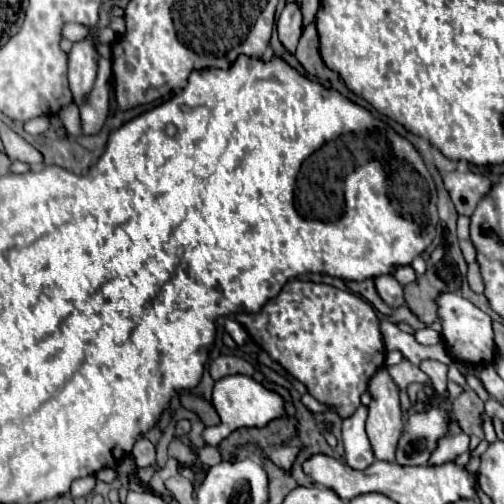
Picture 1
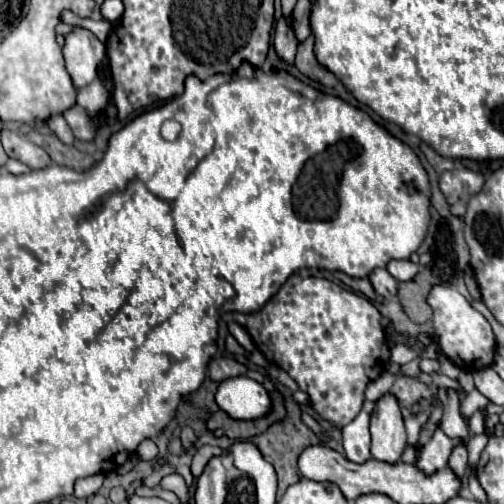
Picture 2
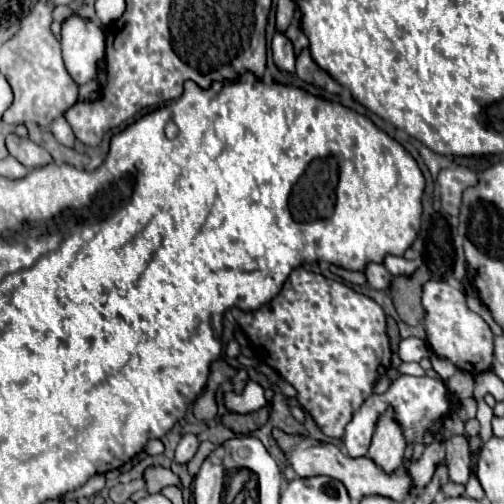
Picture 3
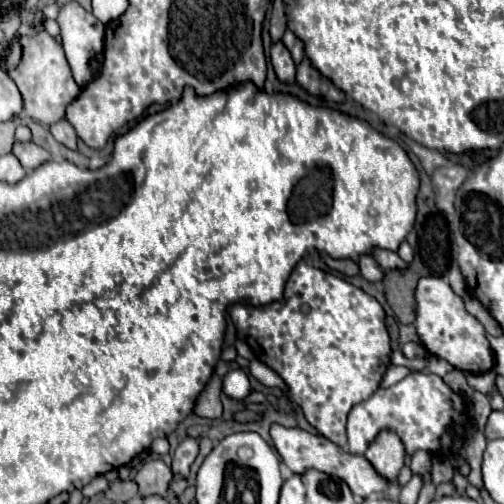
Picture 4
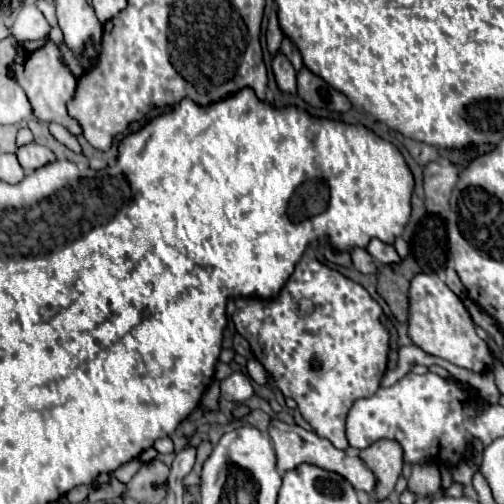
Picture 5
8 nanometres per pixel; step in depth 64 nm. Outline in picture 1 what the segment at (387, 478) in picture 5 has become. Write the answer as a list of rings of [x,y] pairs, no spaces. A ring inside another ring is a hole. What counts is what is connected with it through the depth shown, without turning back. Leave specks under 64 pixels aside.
[[[382,368],[372,376],[368,388],[372,394],[372,402],[368,406],[370,412],[368,412],[366,432],[372,444],[372,452],[376,460],[392,462],[392,456],[396,454],[396,444],[400,440],[400,432],[404,426],[398,386]]]

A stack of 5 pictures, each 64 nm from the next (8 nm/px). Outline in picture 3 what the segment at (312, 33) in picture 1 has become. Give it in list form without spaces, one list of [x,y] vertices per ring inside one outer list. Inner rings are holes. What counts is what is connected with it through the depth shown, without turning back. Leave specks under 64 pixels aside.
[[[302,50],[302,54],[296,58],[296,74],[300,80],[326,90],[328,94],[340,94],[340,90],[342,90],[340,84],[336,84],[330,74],[326,74],[324,70],[320,70],[316,66],[316,62],[310,58],[308,50]]]

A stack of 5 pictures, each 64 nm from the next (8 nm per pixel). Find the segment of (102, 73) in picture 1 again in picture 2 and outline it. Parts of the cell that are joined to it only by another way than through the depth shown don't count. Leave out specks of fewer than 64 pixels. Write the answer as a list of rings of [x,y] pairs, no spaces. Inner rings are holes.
[[[98,78],[92,84],[78,90],[78,104],[84,106],[92,116],[100,112],[98,108],[104,108],[108,104],[108,92]]]

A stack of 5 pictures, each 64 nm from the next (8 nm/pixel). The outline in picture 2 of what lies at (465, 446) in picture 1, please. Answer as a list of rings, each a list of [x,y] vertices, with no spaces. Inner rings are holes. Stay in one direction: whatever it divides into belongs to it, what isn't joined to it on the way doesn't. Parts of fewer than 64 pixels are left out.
[[[440,428],[434,432],[432,440],[424,446],[420,460],[416,460],[416,468],[424,472],[424,476],[432,476],[432,472],[438,472],[440,468],[446,468],[448,456],[452,448],[460,442],[460,438],[448,438]]]

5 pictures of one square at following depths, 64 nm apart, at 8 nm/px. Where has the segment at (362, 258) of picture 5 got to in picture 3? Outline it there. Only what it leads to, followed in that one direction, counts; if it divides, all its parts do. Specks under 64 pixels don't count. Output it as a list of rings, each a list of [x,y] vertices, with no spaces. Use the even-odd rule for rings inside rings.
[[[376,262],[366,264],[364,274],[366,274],[366,280],[368,280],[368,284],[370,284],[372,288],[376,288],[376,290],[386,290],[386,288],[390,288],[392,276],[390,276],[390,272],[388,272],[382,264],[376,264]]]

